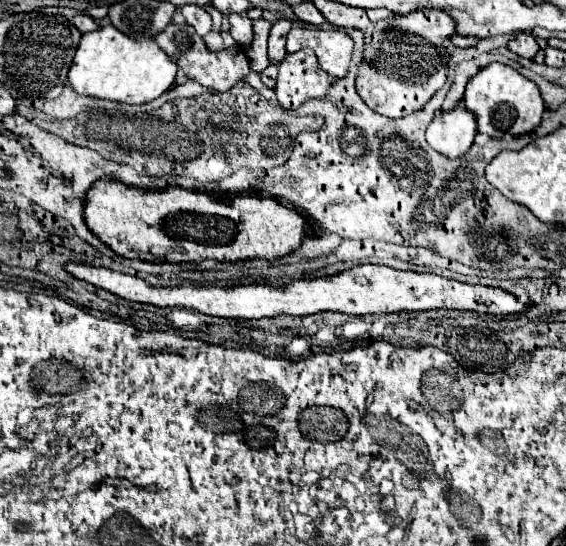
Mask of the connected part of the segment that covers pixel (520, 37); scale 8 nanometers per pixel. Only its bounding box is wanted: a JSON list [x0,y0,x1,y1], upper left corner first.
[508,33,540,59]

